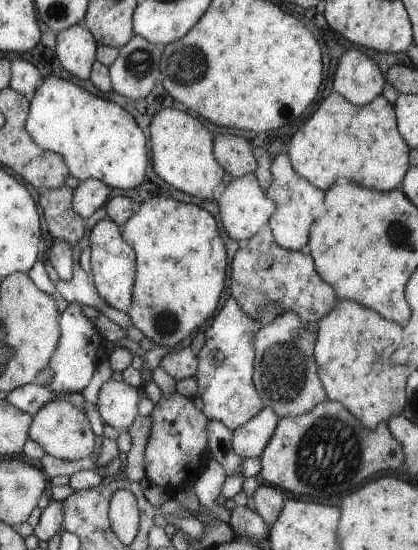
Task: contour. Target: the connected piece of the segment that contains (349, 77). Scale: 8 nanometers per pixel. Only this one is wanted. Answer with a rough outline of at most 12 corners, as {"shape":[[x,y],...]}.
{"shape":[[362,50],[340,56],[334,92],[364,106],[382,92],[380,68]]}

